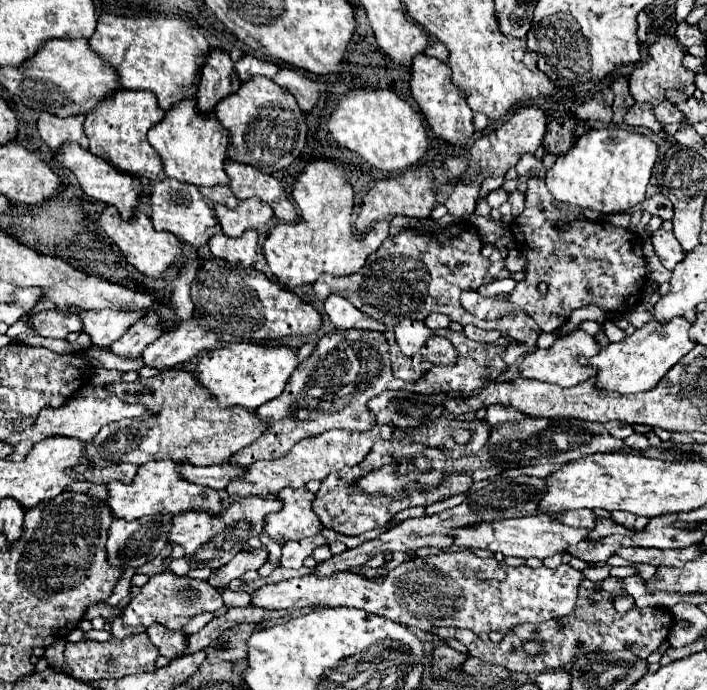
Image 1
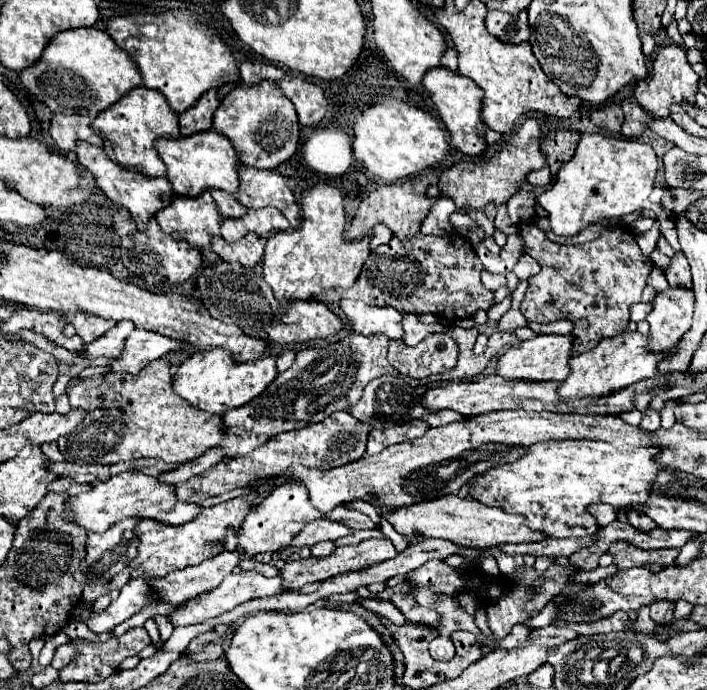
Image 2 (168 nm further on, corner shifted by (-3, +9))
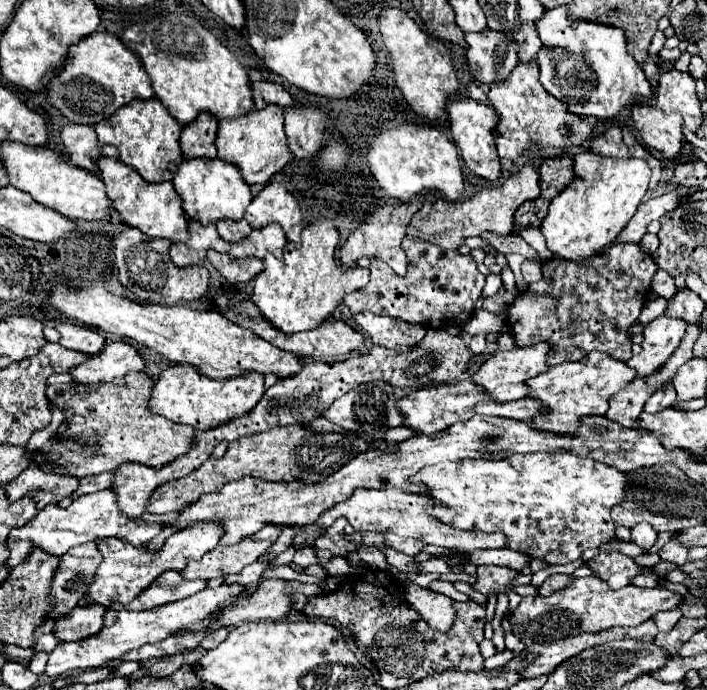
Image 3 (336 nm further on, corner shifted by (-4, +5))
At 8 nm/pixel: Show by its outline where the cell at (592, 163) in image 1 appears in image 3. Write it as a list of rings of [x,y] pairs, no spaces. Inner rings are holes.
[[[589,151],[575,155],[573,161],[575,177],[551,201],[549,213],[541,225],[541,233],[545,237],[547,249],[555,257],[581,263],[589,257],[603,255],[603,247],[611,245],[627,227],[647,191],[651,169],[645,161],[635,157],[611,159],[593,155]]]

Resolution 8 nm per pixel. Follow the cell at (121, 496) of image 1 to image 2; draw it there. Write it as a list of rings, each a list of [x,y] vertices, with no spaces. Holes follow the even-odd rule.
[[[126,471],[110,477],[108,481],[94,481],[92,491],[80,493],[76,497],[70,497],[66,507],[74,513],[74,519],[78,525],[82,525],[88,531],[106,531],[112,523],[132,515],[132,517],[150,517],[158,519],[168,525],[182,525],[192,521],[202,507],[196,503],[184,503],[176,499],[176,485],[164,485],[152,475],[146,475],[142,471]]]

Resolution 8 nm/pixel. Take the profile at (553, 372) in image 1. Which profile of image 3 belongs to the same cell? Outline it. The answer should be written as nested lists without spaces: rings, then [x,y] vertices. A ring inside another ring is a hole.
[[[537,343],[537,345],[531,345],[531,347],[525,347],[525,349],[511,349],[511,351],[497,351],[493,353],[475,373],[473,373],[473,383],[475,385],[481,385],[483,393],[487,393],[493,401],[499,401],[499,403],[505,403],[505,401],[515,401],[515,399],[521,399],[527,395],[527,387],[525,387],[525,381],[547,371],[549,365],[547,365],[547,353],[549,353],[549,345],[545,343]]]

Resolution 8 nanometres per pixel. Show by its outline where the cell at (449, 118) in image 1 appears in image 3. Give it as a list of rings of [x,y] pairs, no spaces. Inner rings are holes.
[[[457,97],[457,101],[451,101],[447,105],[449,117],[451,117],[451,133],[453,133],[453,141],[459,147],[465,165],[479,177],[483,177],[485,181],[493,183],[501,177],[501,161],[495,149],[495,137],[493,131],[499,123],[499,115],[495,115],[493,109],[473,101],[473,99],[465,99],[465,97]]]

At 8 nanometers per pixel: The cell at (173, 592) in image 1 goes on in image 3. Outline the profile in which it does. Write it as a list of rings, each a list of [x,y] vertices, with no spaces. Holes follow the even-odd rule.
[[[85,605],[85,607],[73,607],[71,613],[67,613],[65,617],[55,621],[55,629],[53,635],[59,641],[79,641],[85,637],[95,635],[101,627],[103,627],[103,613],[105,607],[101,605]]]

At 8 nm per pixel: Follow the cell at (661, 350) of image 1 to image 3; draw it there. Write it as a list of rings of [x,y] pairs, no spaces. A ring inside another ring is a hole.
[[[593,351],[585,355],[581,361],[549,367],[545,373],[527,381],[529,385],[527,397],[537,399],[545,409],[545,413],[537,413],[537,417],[533,417],[529,425],[533,425],[533,429],[537,431],[573,433],[581,425],[581,417],[603,415],[607,411],[609,397],[625,389],[625,385],[629,385],[633,377],[635,377],[633,369],[629,369],[625,363],[615,361],[613,357],[601,351]]]

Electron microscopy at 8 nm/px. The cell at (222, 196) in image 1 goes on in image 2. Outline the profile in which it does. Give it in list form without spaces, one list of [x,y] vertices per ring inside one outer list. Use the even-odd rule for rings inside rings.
[[[210,189],[210,193],[212,193],[212,197],[214,197],[214,201],[216,201],[216,205],[218,205],[218,209],[224,217],[242,217],[242,215],[246,215],[248,209],[244,209],[244,205],[240,205],[234,195],[220,193],[220,189]]]

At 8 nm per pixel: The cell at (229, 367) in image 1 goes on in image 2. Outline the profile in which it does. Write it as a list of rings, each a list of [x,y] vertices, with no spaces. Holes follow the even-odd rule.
[[[214,347],[214,349],[198,351],[192,357],[188,357],[176,371],[172,389],[198,409],[204,409],[210,413],[226,413],[228,409],[246,405],[248,401],[258,397],[276,379],[276,375],[278,375],[278,369],[276,369],[274,355],[238,363],[234,361],[232,353],[228,353],[226,349]]]

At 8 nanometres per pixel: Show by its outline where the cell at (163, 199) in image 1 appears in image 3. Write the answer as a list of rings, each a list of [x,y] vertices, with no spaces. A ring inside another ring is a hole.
[[[191,221],[189,223],[189,235],[191,237],[185,243],[173,243],[171,245],[171,259],[177,267],[201,265],[205,261],[205,255],[209,249],[215,249],[217,253],[229,251],[229,243],[221,241],[215,225],[201,227],[197,221]]]

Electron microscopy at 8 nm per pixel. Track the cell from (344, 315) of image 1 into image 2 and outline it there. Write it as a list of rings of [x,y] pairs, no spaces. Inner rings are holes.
[[[342,299],[340,309],[350,319],[352,329],[362,335],[384,333],[390,339],[402,337],[402,315],[392,307],[372,307],[360,301]]]

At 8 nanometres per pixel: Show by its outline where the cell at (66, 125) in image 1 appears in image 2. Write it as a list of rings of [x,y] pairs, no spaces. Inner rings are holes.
[[[54,113],[50,121],[50,135],[56,141],[60,149],[74,151],[76,141],[88,141],[90,145],[100,147],[102,141],[90,131],[90,117],[80,117],[80,115],[64,115],[64,113]]]

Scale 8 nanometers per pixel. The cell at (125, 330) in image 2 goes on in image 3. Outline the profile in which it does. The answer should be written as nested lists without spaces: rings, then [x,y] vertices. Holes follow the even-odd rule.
[[[45,343],[41,347],[41,353],[45,357],[49,357],[49,363],[53,365],[53,371],[55,373],[67,373],[71,367],[83,363],[89,355],[85,353],[77,353],[77,351],[71,351],[71,349],[65,349],[61,347],[59,343]]]

